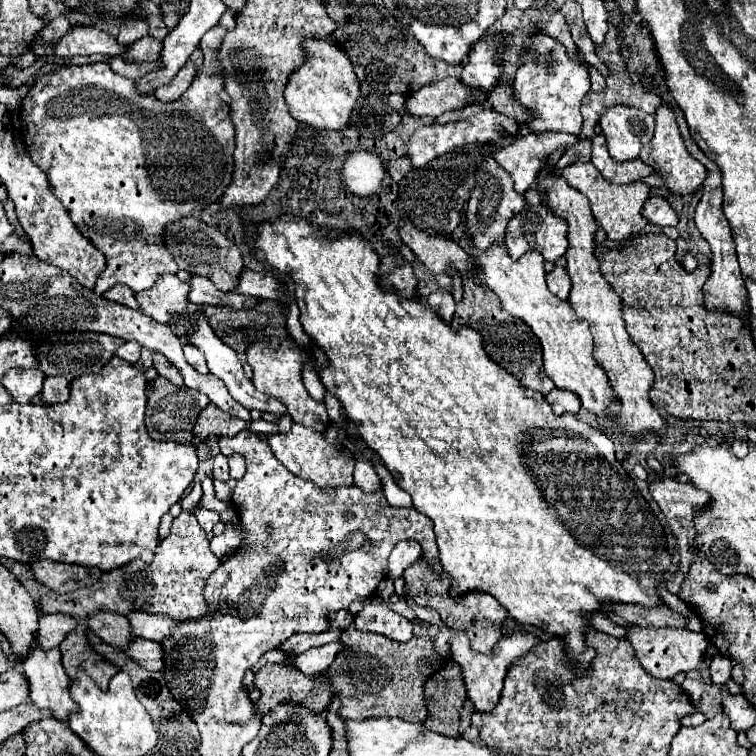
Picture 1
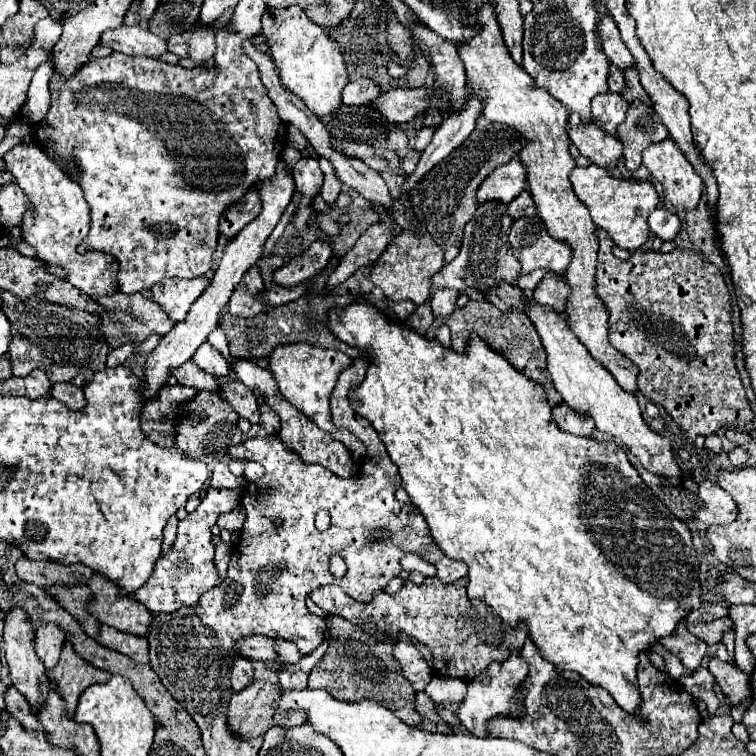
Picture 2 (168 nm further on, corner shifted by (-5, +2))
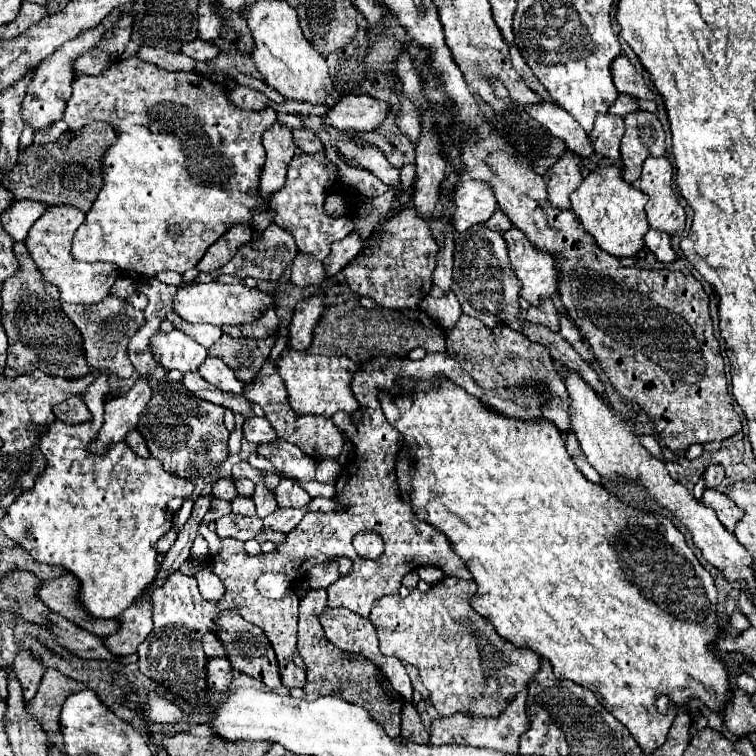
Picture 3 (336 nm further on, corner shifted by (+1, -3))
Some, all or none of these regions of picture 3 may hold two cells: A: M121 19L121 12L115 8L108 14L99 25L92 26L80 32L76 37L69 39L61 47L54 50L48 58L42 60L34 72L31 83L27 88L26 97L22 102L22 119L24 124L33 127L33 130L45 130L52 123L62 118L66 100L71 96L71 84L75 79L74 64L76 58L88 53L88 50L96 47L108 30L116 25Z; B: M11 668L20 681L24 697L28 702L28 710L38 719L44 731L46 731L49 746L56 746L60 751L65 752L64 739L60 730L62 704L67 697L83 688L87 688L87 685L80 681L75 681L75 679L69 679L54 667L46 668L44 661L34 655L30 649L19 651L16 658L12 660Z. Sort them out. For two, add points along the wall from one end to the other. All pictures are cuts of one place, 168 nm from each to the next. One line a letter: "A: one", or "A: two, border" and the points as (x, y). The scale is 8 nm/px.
A: one
B: two, border (46, 668), (34, 696), (29, 702)

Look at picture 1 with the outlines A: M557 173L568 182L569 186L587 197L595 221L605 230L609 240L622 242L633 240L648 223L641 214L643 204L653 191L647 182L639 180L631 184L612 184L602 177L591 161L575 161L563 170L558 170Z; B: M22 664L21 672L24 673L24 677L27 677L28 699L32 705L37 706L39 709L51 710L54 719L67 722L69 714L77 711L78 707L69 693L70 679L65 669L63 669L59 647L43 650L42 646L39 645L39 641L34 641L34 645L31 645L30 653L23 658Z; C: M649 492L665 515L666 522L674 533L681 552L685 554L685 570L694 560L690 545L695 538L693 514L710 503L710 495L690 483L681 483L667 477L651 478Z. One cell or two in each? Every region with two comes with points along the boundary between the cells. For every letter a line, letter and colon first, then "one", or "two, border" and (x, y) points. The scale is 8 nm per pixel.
A: one
B: one
C: one

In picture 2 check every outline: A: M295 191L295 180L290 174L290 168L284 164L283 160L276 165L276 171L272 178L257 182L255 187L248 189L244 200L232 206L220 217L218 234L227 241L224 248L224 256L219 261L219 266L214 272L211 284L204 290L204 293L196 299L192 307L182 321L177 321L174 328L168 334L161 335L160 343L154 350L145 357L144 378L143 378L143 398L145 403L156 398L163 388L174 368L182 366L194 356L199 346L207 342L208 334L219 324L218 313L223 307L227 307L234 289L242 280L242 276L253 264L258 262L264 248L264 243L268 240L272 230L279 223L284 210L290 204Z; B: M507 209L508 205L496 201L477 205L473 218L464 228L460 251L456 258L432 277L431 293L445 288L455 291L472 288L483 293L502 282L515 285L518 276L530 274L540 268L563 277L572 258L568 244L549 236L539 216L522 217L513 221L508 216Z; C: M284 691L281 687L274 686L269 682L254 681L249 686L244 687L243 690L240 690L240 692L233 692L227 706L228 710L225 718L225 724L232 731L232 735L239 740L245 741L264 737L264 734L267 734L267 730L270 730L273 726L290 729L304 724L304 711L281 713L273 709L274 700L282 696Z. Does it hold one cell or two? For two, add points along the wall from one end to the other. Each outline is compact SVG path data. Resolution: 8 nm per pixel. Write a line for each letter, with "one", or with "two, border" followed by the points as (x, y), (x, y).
A: two, border (255, 186), (261, 206), (260, 211), (254, 219), (228, 242)
B: two, border (513, 221), (509, 227), (507, 239), (513, 255), (520, 266), (521, 273)
C: one

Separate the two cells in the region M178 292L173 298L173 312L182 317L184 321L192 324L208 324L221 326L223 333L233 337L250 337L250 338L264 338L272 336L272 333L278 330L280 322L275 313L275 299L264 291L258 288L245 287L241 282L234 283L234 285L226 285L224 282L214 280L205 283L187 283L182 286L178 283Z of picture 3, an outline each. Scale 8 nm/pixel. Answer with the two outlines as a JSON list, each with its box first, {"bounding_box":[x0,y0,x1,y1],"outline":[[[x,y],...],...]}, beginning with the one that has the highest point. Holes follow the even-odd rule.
[{"bounding_box":[173,280,275,325],"outline":[[[214,280],[205,283],[187,283],[182,286],[178,283],[178,292],[173,298],[173,312],[184,321],[192,324],[238,325],[250,323],[259,319],[266,308],[275,305],[275,299],[258,288],[245,287],[241,282],[226,285]]]},{"bounding_box":[221,305,281,338],"outline":[[[271,305],[266,308],[259,319],[245,324],[222,325],[221,330],[233,337],[264,338],[272,336],[272,333],[277,331],[281,324],[274,309],[275,305]]]}]

